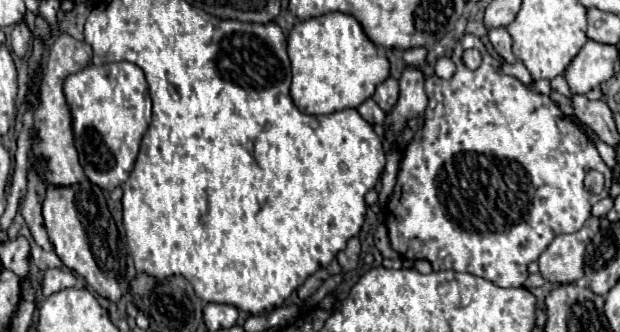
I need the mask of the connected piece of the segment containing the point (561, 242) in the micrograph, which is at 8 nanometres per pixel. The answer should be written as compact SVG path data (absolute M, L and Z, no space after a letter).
M590 216L580 232L560 234L540 254L540 274L554 284L576 282L584 276L584 246L598 232L598 218Z

